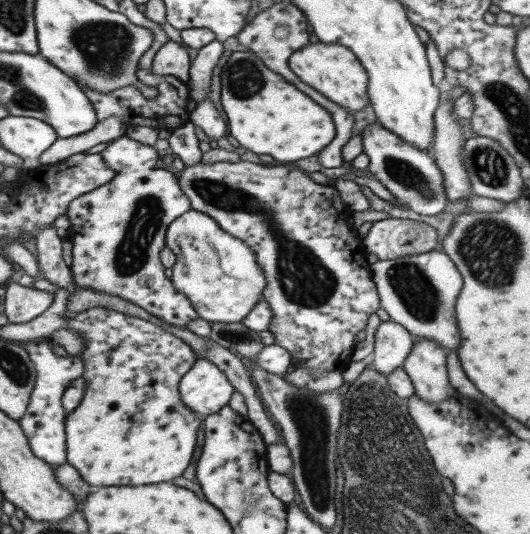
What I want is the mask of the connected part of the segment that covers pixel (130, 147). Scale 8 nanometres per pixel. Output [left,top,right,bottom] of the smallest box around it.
[99,135,159,171]

